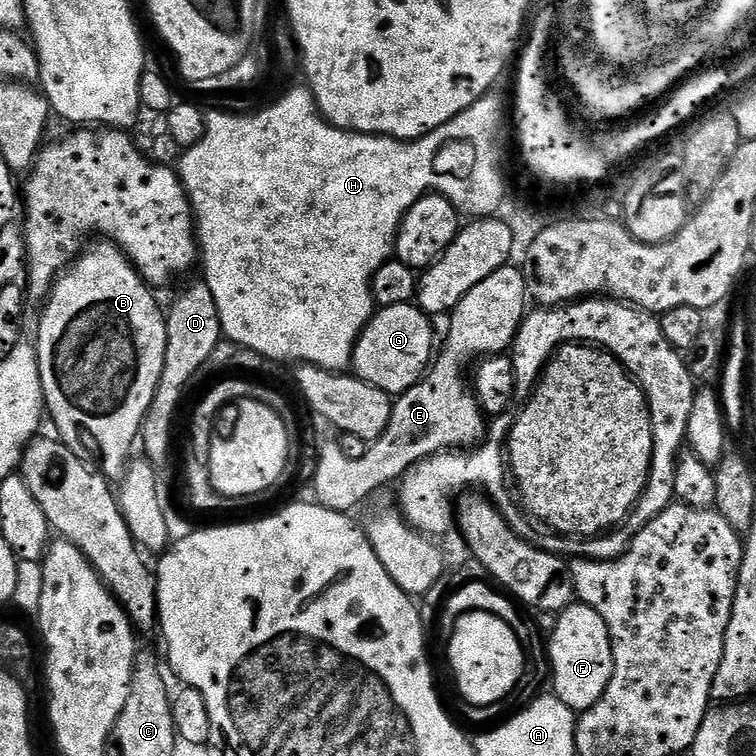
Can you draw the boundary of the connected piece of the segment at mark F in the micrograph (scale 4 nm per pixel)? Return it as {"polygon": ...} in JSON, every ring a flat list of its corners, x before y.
{"polygon":[[574,602,555,617,552,637,546,640,546,659,550,665,551,691,563,704,579,714,590,710,602,698,614,670,612,639,602,614,590,606]]}

